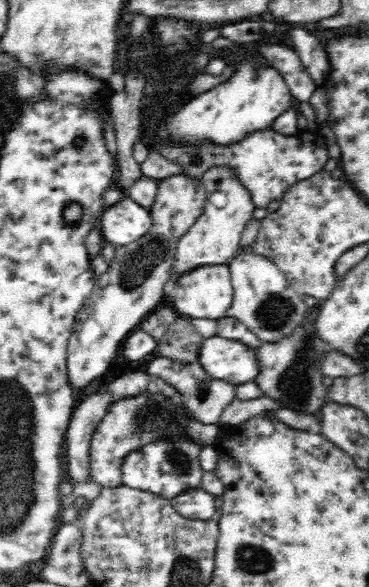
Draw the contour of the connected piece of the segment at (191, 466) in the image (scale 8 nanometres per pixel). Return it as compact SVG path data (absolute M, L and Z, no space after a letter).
M176 434L176 437L157 437L156 441L142 445L140 449L128 453L121 461L122 485L142 489L171 500L179 493L201 485L205 471L198 457L202 449L203 445L197 443L195 439L189 439L186 434Z

